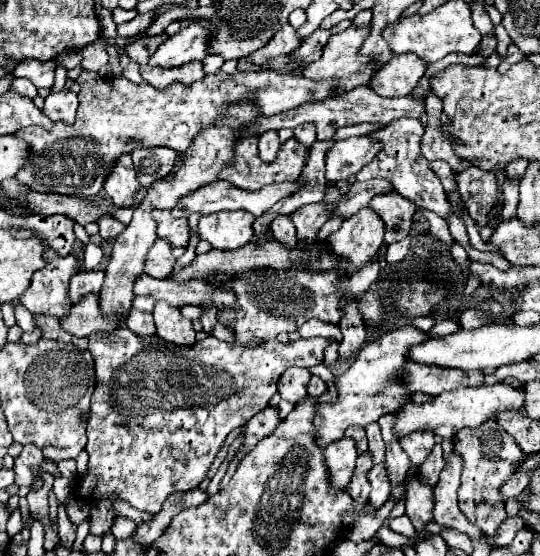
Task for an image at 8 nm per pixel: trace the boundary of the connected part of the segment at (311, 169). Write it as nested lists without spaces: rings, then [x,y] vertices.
[[[328,139],[328,141],[316,141],[316,145],[312,145],[312,151],[310,151],[310,159],[308,159],[308,165],[304,165],[304,171],[302,171],[302,179],[304,179],[304,185],[298,193],[294,193],[292,197],[288,199],[282,199],[280,203],[276,203],[268,213],[264,213],[260,219],[254,221],[254,241],[256,237],[260,237],[260,233],[268,231],[272,219],[276,215],[284,215],[284,213],[294,213],[298,207],[306,205],[306,203],[318,203],[324,199],[324,191],[326,191],[326,169],[324,169],[324,155],[326,151],[334,145],[334,139]]]

